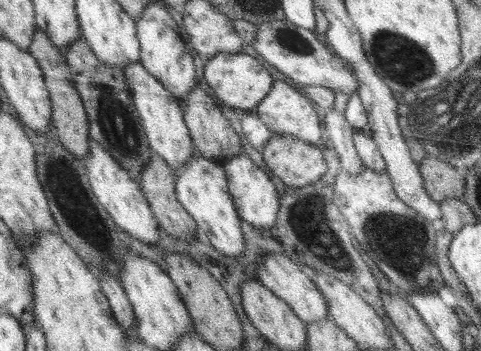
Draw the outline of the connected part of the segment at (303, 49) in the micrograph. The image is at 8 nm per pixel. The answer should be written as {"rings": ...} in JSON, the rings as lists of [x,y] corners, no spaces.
{"rings":[[[273,20],[255,25],[257,33],[250,43],[252,48],[266,58],[266,62],[274,69],[282,72],[299,85],[324,86],[334,92],[341,92],[348,96],[358,94],[360,83],[354,75],[354,70],[347,62],[335,54],[330,47],[325,47],[319,37],[311,30],[296,26],[288,20]]]}

